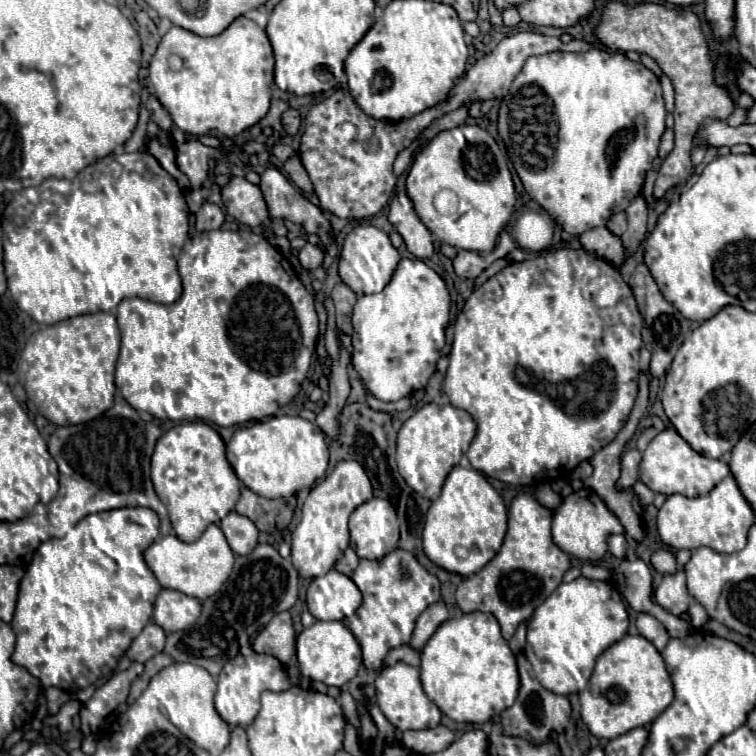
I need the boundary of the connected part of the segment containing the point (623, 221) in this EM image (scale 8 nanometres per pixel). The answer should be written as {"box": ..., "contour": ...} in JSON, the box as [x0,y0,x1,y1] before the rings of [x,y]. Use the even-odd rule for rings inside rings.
{"box":[607,212,627,234],"contour":[[[619,212],[619,214],[615,214],[613,218],[609,218],[607,228],[609,228],[613,234],[623,234],[625,228],[627,228],[627,216],[625,216],[625,212]]]}

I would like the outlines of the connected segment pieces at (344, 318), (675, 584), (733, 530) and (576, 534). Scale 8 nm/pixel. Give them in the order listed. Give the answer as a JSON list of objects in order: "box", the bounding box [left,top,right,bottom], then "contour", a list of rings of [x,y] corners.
[{"box":[331,284,357,334],"contour":[[[337,284],[331,292],[333,304],[335,304],[335,314],[337,314],[337,328],[343,330],[345,334],[351,334],[353,326],[351,326],[351,312],[353,306],[357,302],[357,294],[345,286],[345,284]]]},{"box":[655,570,689,616],"contour":[[[679,570],[673,576],[663,576],[661,584],[655,590],[655,602],[663,610],[667,610],[667,612],[671,612],[675,616],[679,616],[679,614],[683,614],[687,610],[689,594],[687,594],[683,570]]]},{"box":[657,469,755,554],"contour":[[[729,469],[729,476],[723,478],[707,496],[703,498],[687,498],[681,494],[673,494],[667,496],[665,504],[659,508],[659,514],[657,514],[657,528],[659,528],[659,536],[661,540],[671,546],[673,550],[683,550],[683,548],[689,548],[689,550],[695,550],[695,548],[701,548],[701,546],[709,546],[721,554],[733,554],[733,552],[739,552],[745,548],[745,542],[747,542],[747,530],[751,528],[751,524],[755,522],[755,514],[753,514],[753,508],[749,506],[749,502],[745,500],[745,496],[741,494],[735,478],[731,476]]]},{"box":[551,490,625,562],"contour":[[[579,490],[569,494],[563,500],[563,504],[555,510],[551,532],[553,532],[553,542],[557,542],[557,546],[567,554],[585,562],[599,562],[609,548],[607,538],[611,534],[623,534],[625,528],[595,492],[585,496],[585,490]]]}]

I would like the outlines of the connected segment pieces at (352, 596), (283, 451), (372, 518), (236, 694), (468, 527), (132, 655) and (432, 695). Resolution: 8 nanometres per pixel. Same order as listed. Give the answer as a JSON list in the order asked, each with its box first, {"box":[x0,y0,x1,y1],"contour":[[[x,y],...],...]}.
[{"box":[307,570,361,620],"contour":[[[329,570],[325,576],[311,580],[307,606],[317,620],[345,620],[361,606],[361,592],[349,576]]]},{"box":[227,416,329,498],"contour":[[[273,416],[267,422],[255,422],[235,430],[227,444],[227,460],[237,478],[263,498],[281,498],[311,488],[325,476],[329,450],[321,428],[299,416]]]},{"box":[349,496,399,560],"contour":[[[373,496],[349,518],[351,544],[359,558],[377,560],[397,548],[399,524],[389,500]]]},{"box":[215,654,291,728],"contour":[[[237,654],[229,662],[225,662],[225,666],[223,666],[223,670],[217,678],[215,708],[227,724],[247,728],[259,712],[261,692],[265,692],[265,690],[283,692],[283,690],[289,690],[289,688],[291,688],[291,680],[287,676],[285,664],[281,660],[277,660],[275,656],[269,656],[269,654],[243,656],[243,654]]]},{"box":[423,466,507,576],"contour":[[[455,466],[443,484],[441,496],[433,500],[427,512],[423,528],[423,550],[437,566],[461,576],[471,576],[495,558],[495,554],[501,550],[505,532],[507,508],[497,490],[481,472]]]},{"box":[125,622,165,664],"contour":[[[149,622],[149,624],[143,628],[143,632],[131,642],[131,646],[129,646],[129,650],[127,650],[125,654],[127,654],[127,658],[129,658],[131,662],[141,662],[141,664],[145,664],[145,662],[151,660],[157,652],[161,652],[163,646],[165,646],[165,632],[163,632],[157,624]]]},{"box":[421,612,519,724],"contour":[[[473,612],[443,622],[423,646],[421,684],[427,698],[455,722],[483,724],[513,706],[519,692],[517,662],[493,614]]]}]

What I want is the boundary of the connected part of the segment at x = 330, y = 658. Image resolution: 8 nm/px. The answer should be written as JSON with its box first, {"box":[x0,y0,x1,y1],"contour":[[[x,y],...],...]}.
{"box":[297,622,361,688],"contour":[[[315,622],[297,636],[297,660],[303,676],[341,688],[361,666],[361,648],[343,622]]]}

